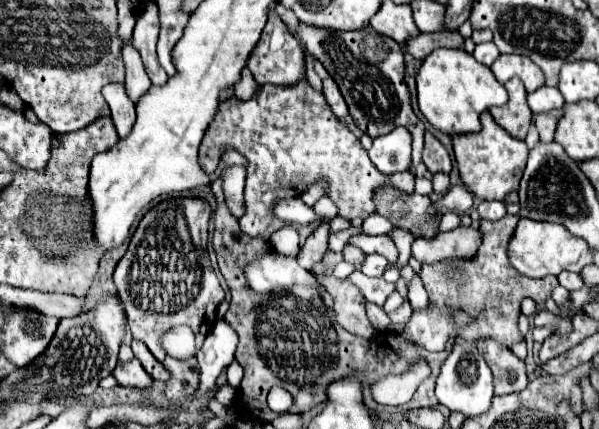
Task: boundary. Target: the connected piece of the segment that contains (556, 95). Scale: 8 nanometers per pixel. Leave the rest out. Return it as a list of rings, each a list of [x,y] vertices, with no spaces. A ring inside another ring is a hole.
[[[540,86],[536,92],[528,94],[528,106],[534,114],[538,112],[550,112],[554,108],[562,108],[564,106],[564,98],[560,94],[558,88],[550,88],[550,86]]]

